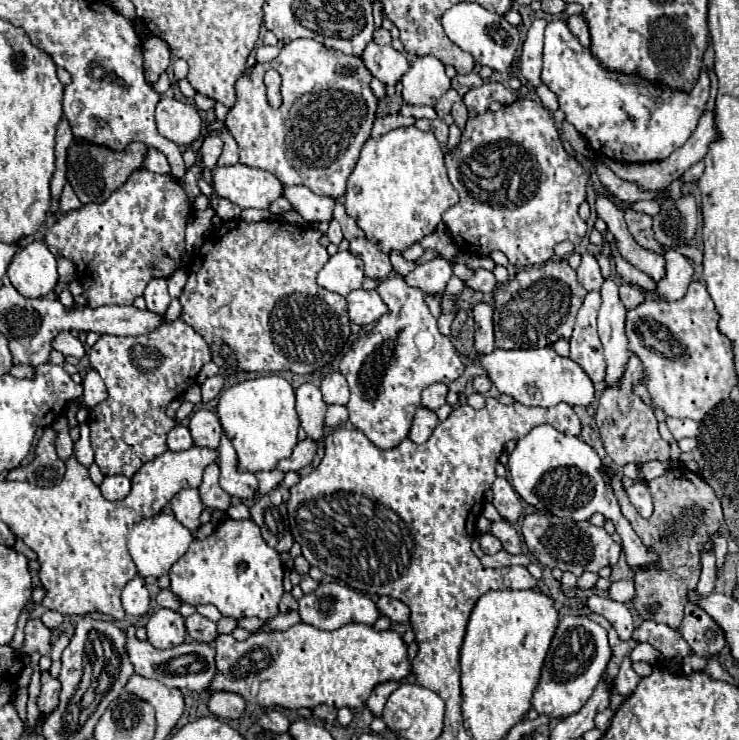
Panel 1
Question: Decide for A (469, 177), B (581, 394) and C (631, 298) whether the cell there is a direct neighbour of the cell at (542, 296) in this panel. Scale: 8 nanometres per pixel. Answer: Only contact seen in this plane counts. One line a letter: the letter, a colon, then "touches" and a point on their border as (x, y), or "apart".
A: touches (538, 264)
B: touches (522, 348)
C: apart

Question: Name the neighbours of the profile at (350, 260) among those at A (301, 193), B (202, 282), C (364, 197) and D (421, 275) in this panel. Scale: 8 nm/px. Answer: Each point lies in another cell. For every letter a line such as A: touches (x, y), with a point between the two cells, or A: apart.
A: apart
B: touches (323, 286)
C: apart
D: apart

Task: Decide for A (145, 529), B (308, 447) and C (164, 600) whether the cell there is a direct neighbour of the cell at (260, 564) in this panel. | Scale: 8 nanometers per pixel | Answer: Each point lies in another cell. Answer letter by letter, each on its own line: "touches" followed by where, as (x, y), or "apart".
A: touches (180, 556)
B: apart
C: touches (175, 596)

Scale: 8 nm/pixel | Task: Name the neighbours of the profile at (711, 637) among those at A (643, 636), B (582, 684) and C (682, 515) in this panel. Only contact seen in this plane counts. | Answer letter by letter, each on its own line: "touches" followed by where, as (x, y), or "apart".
A: touches (686, 640)
B: apart
C: touches (683, 614)

